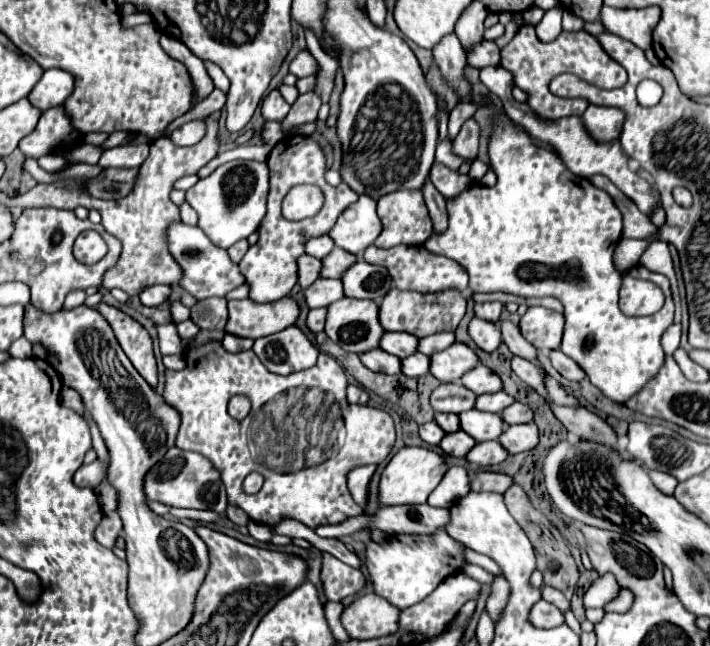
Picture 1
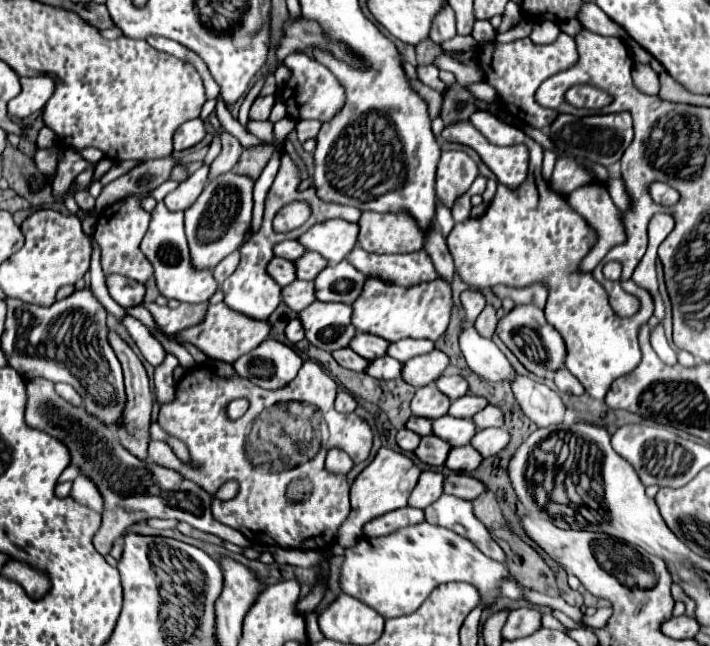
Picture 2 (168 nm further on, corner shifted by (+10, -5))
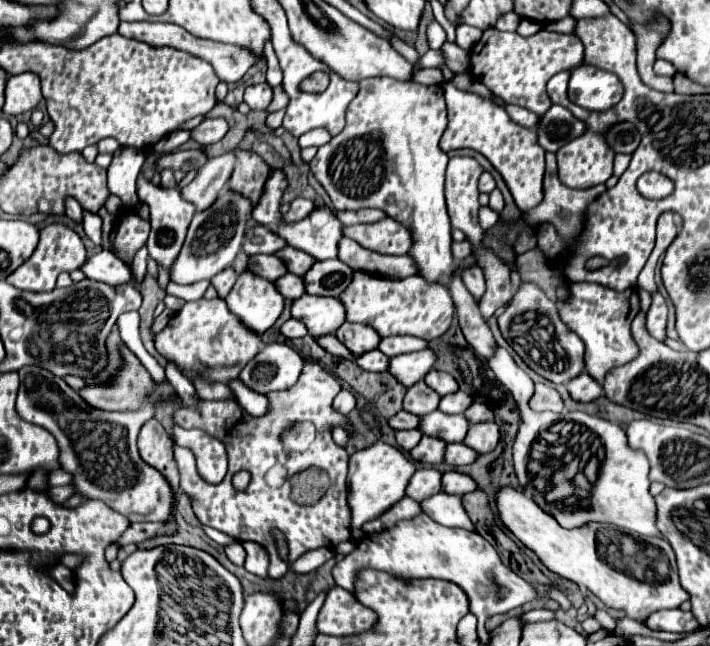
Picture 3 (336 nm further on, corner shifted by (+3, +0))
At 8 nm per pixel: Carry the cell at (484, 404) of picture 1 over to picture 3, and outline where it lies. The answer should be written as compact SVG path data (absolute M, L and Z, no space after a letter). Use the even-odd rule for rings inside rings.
M459 390L459 392L443 396L439 410L445 412L445 414L463 414L471 404L473 404L473 396Z

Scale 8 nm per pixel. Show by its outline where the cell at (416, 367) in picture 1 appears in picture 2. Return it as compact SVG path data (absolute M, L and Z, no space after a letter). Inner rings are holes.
M384 355L370 361L370 367L366 367L364 373L368 373L374 379L396 379L400 377L400 371L402 371L402 363Z

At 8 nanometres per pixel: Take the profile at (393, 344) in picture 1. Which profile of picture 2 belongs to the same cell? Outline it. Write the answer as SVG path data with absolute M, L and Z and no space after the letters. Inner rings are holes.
M356 333L354 339L350 341L350 349L352 349L354 353L362 355L364 359L372 361L372 359L376 359L376 357L386 355L388 341L382 339L382 337L370 335L370 333Z

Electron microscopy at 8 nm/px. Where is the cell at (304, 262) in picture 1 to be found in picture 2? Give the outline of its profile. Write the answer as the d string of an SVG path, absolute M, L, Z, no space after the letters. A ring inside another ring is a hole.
M274 257L268 267L266 267L266 273L270 277L274 277L274 281L280 285L280 287L286 287L288 283L292 283L296 279L296 271L294 271L294 263L292 261L286 261L286 259L280 259L280 257Z

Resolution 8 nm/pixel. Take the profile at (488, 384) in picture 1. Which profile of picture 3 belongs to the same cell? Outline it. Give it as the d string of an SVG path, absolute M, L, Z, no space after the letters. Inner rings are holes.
M431 370L427 376L425 376L425 382L437 390L441 396L445 394L453 394L459 390L459 384L457 380L449 374L449 372L439 372L439 370Z

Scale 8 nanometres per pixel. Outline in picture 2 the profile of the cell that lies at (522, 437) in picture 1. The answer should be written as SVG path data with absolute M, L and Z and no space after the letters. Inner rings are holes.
M490 427L490 429L480 429L474 433L474 439L470 441L470 445L482 455L482 457L492 457L498 451L502 451L508 445L508 431L504 431L502 427Z

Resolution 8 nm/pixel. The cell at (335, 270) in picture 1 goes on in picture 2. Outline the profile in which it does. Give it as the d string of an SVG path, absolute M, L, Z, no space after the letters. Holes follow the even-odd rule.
M306 253L306 255L302 255L302 259L296 259L294 265L296 265L296 277L298 279L312 281L318 275L318 271L322 271L328 263L318 253Z

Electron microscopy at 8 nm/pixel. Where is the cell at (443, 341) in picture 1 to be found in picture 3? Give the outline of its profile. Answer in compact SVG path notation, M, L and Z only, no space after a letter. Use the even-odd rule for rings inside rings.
M397 336L397 338L381 338L379 348L389 356L399 356L407 352L417 352L429 348L429 342L423 338L409 338L409 336Z

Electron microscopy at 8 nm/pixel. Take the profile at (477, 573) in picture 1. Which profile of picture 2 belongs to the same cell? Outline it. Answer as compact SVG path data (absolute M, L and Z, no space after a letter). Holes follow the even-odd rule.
M506 581L506 583L504 583L504 587L500 589L500 595L502 595L502 597L516 599L516 601L524 599L524 591L522 591L522 587L520 587L518 583L514 583L514 581Z

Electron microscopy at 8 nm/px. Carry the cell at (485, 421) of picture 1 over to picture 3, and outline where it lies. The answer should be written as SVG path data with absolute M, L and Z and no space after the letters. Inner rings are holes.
M435 410L433 414L421 418L419 428L429 436L443 438L445 442L463 442L469 430L469 420L463 414L451 416L441 410Z

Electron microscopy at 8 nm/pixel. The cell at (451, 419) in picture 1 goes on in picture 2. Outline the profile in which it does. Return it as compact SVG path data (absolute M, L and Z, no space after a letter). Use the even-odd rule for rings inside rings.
M410 417L410 419L406 421L406 427L408 427L408 429L412 429L412 431L416 431L416 433L418 433L418 435L422 435L422 437L432 433L430 425L432 425L432 421L430 421L430 419L418 419L418 417Z

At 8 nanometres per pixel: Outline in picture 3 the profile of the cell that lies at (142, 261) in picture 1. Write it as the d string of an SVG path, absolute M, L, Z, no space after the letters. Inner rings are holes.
M125 210L123 222L117 222L115 240L113 240L113 252L123 262L131 264L137 250L141 250L147 242L151 222L141 218L135 210Z

